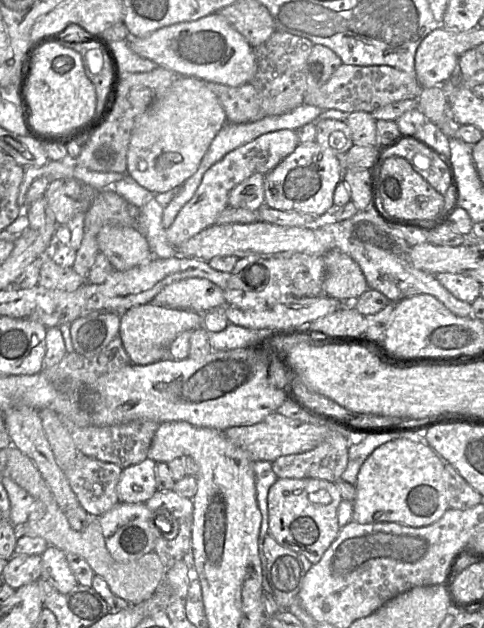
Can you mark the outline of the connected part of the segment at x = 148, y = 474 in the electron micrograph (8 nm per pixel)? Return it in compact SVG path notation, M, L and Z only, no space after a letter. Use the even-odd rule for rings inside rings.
M146 458L122 470L116 487L119 502L145 503L157 492L156 464Z

